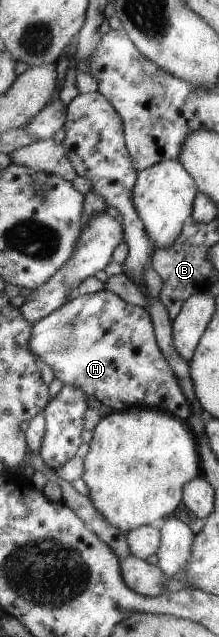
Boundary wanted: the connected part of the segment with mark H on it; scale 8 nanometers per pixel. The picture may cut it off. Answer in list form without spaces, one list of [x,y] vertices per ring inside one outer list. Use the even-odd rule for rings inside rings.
[[[106,287],[67,301],[60,309],[36,322],[32,328],[31,348],[52,367],[55,377],[64,385],[76,384],[90,397],[96,397],[114,411],[144,406],[162,408],[184,421],[188,421],[193,414],[193,405],[177,373],[160,349],[151,313],[145,307],[124,301]]]

